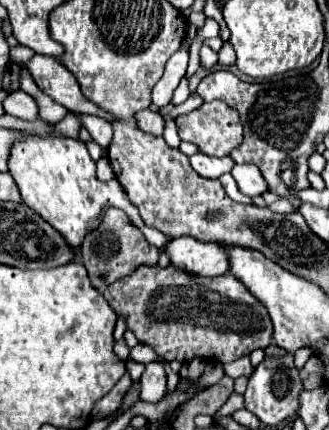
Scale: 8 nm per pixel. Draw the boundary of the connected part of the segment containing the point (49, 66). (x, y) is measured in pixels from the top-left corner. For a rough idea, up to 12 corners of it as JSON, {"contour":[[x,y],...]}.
{"contour":[[33,56],[27,70],[67,110],[111,120],[81,94],[75,76],[55,58]]}

